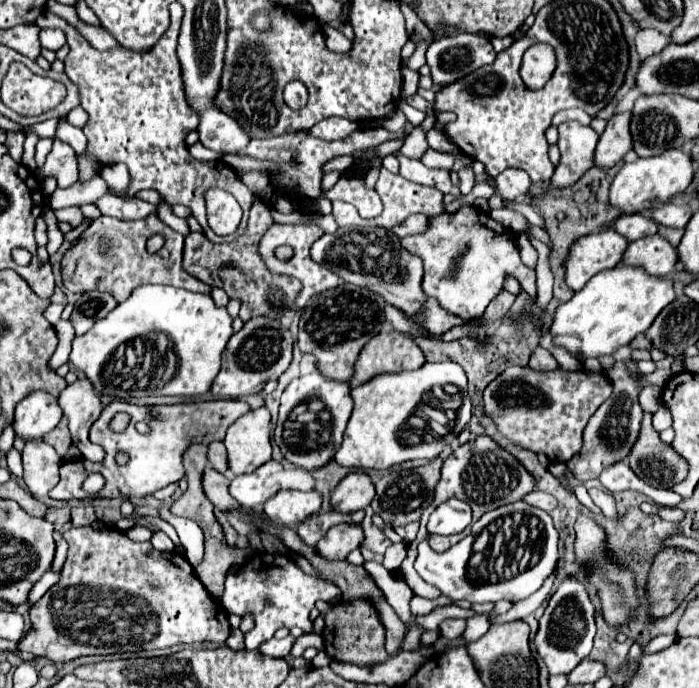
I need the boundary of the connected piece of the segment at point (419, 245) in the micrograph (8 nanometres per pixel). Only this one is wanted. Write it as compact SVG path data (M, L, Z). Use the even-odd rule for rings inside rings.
M463 207L457 213L429 219L429 229L423 235L403 237L401 245L423 261L423 293L435 299L445 311L459 315L459 319L473 319L483 315L491 299L503 289L503 279L509 273L535 297L535 273L521 263L513 237L513 231L495 223L481 209Z

